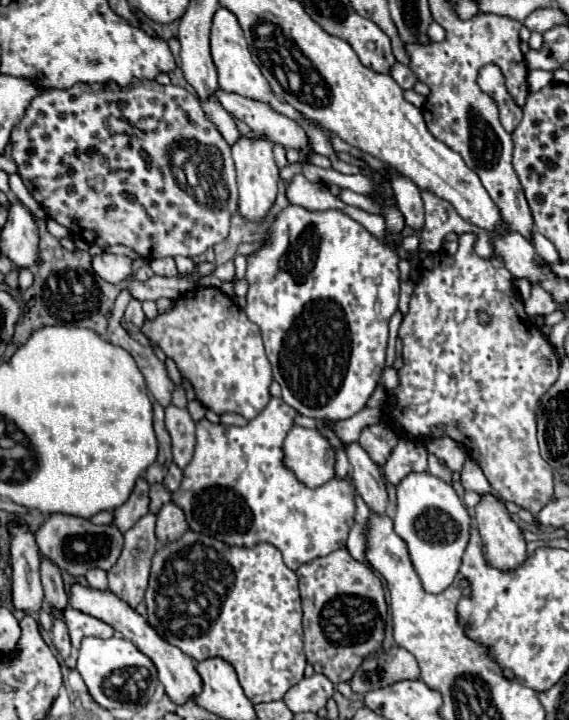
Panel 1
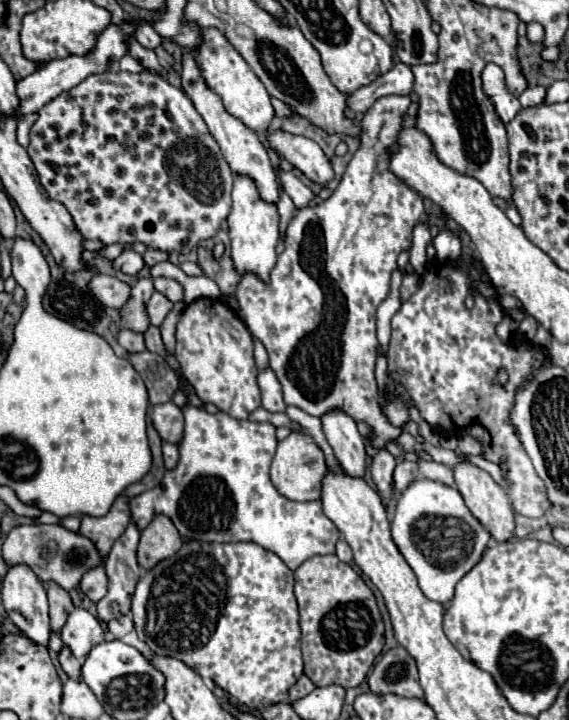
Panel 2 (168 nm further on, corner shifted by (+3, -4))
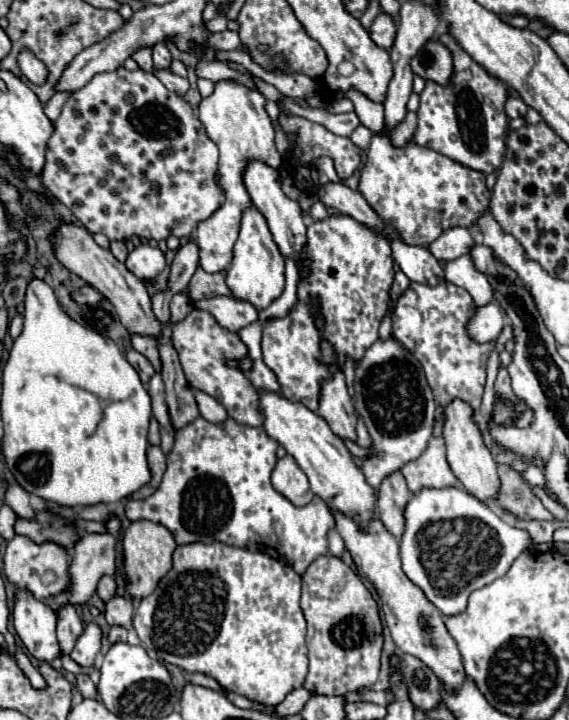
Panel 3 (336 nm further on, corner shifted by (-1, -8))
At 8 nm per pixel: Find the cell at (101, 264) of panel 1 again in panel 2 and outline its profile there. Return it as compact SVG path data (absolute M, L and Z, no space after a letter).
M126 248L126 250L114 260L114 268L116 268L116 270L122 270L124 274L132 274L132 276L136 276L144 266L146 266L146 264L144 264L142 254L138 254L138 252L130 250L130 248Z

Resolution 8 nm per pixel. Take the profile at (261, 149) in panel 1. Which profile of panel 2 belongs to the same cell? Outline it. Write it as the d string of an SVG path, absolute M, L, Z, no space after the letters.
M234 178L232 188L232 210L228 214L230 226L230 256L234 262L234 270L244 274L254 274L262 282L270 282L270 270L276 264L276 244L278 244L278 210L268 202L258 198L258 190L254 190L254 182L250 178Z

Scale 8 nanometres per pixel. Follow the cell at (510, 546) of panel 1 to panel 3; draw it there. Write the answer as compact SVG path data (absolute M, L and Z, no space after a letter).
M454 400L446 406L446 422L444 422L444 438L448 448L448 464L454 472L454 476L462 482L462 486L476 496L480 502L496 500L500 492L500 478L496 472L496 462L492 454L486 450L482 442L482 434L476 428L476 424L470 420L472 408L466 402Z

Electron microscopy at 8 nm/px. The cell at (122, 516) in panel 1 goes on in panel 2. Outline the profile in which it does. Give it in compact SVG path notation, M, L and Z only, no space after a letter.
M120 496L112 504L106 516L94 518L94 516L82 516L80 522L80 534L86 536L88 540L94 542L98 554L102 560L108 558L108 552L112 544L124 534L126 526L130 524L130 508L128 508L128 498Z

